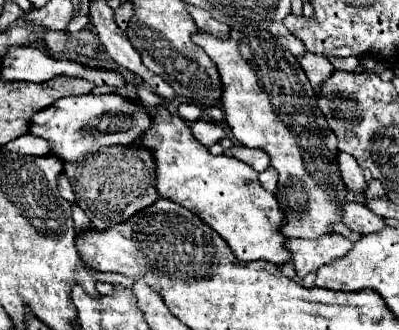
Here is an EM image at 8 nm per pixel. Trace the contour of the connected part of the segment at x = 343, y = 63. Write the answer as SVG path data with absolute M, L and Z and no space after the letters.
M330 57L330 63L342 71L356 71L360 65L360 57Z

